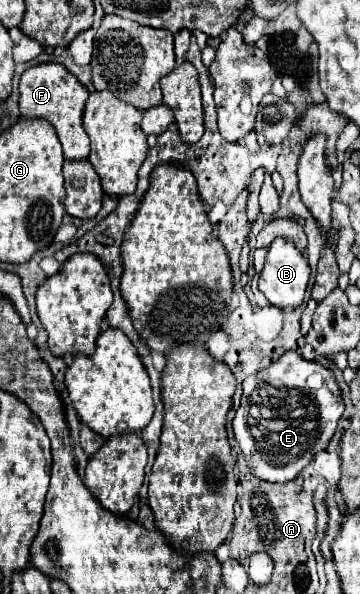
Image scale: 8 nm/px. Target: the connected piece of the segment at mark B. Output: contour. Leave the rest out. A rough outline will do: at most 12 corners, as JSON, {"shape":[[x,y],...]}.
{"shape":[[287,238],[269,246],[259,290],[277,308],[303,302],[311,268]]}

